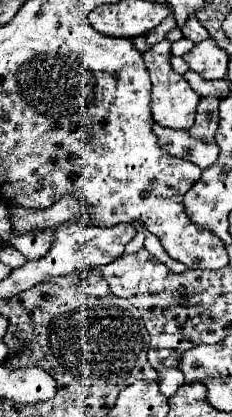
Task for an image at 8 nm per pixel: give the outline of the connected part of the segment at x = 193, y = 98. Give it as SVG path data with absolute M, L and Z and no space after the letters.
M164 39L156 45L152 45L144 55L144 63L146 69L150 73L150 81L152 81L152 119L162 125L162 127L170 127L170 129L190 129L194 123L194 115L196 115L196 105L200 101L198 93L184 81L184 77L180 73L176 73L170 65L170 41Z

